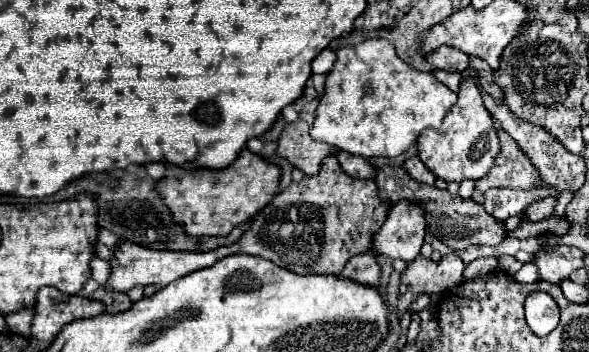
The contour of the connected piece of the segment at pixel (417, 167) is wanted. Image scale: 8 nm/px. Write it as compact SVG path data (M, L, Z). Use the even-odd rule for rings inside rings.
M414 155L414 157L410 157L410 159L406 159L406 163L404 163L404 167L406 167L406 171L416 179L416 181L420 181L420 183L428 183L428 185L434 185L436 183L436 175L420 161L420 157L418 155Z

